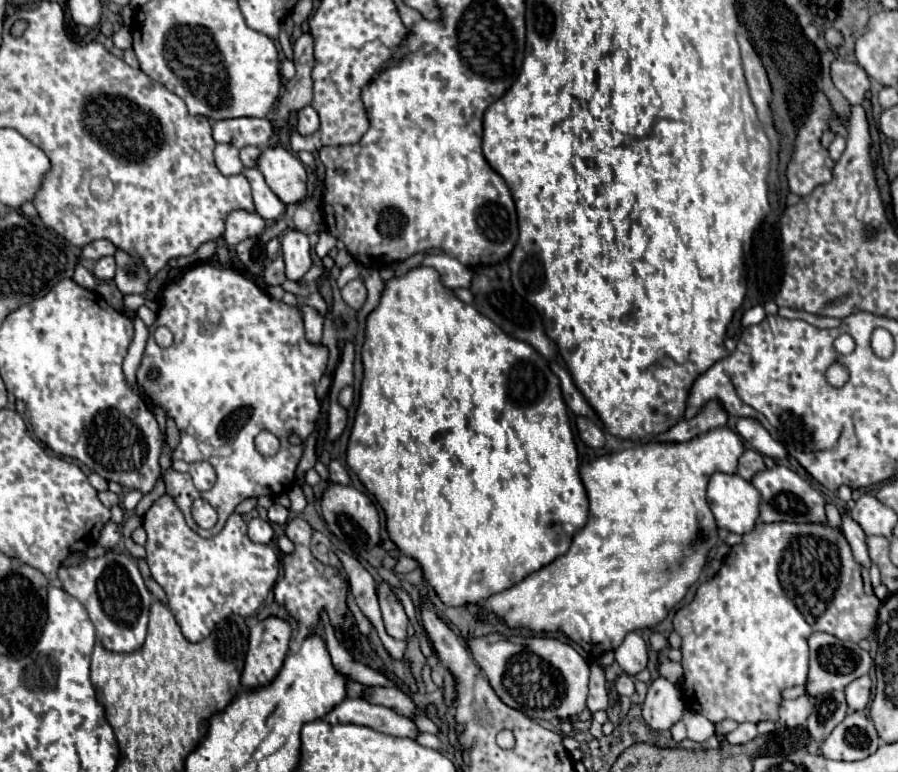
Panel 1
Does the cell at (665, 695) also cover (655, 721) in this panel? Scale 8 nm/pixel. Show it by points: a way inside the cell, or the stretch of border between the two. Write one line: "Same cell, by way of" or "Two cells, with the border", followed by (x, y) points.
Same cell, by way of (658, 704)

